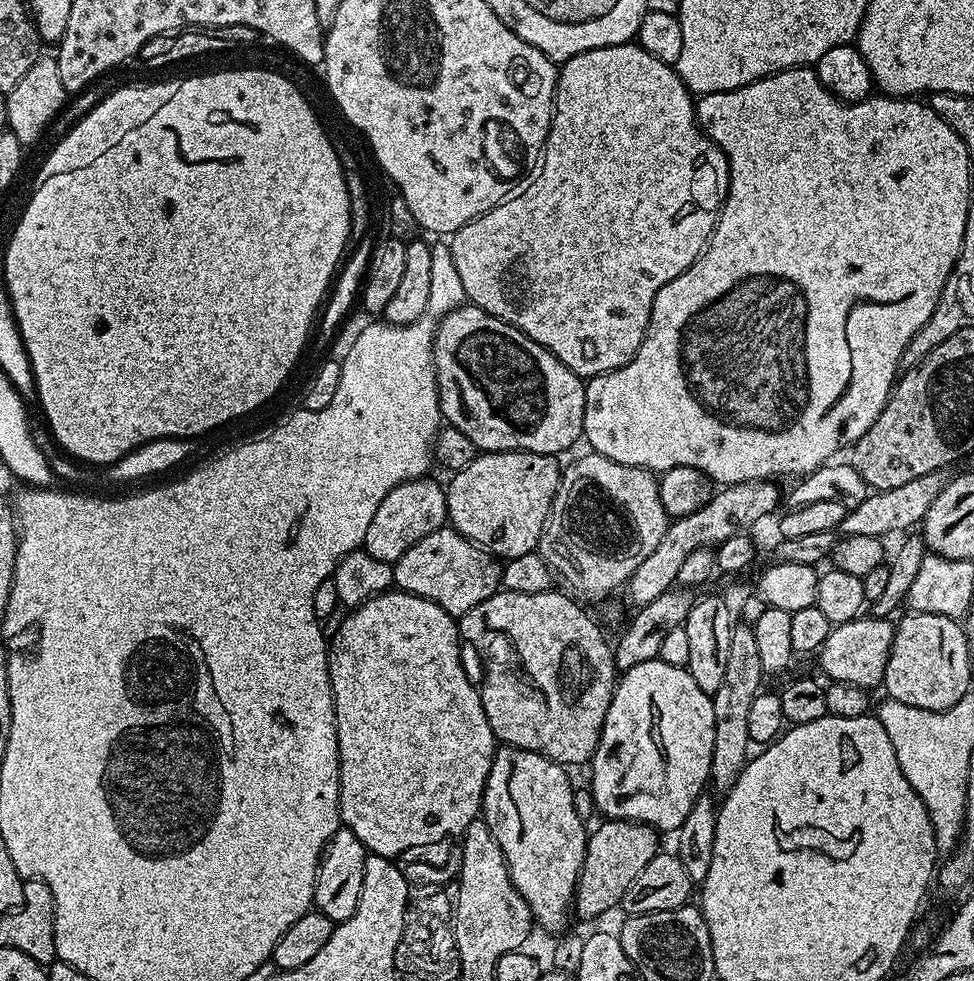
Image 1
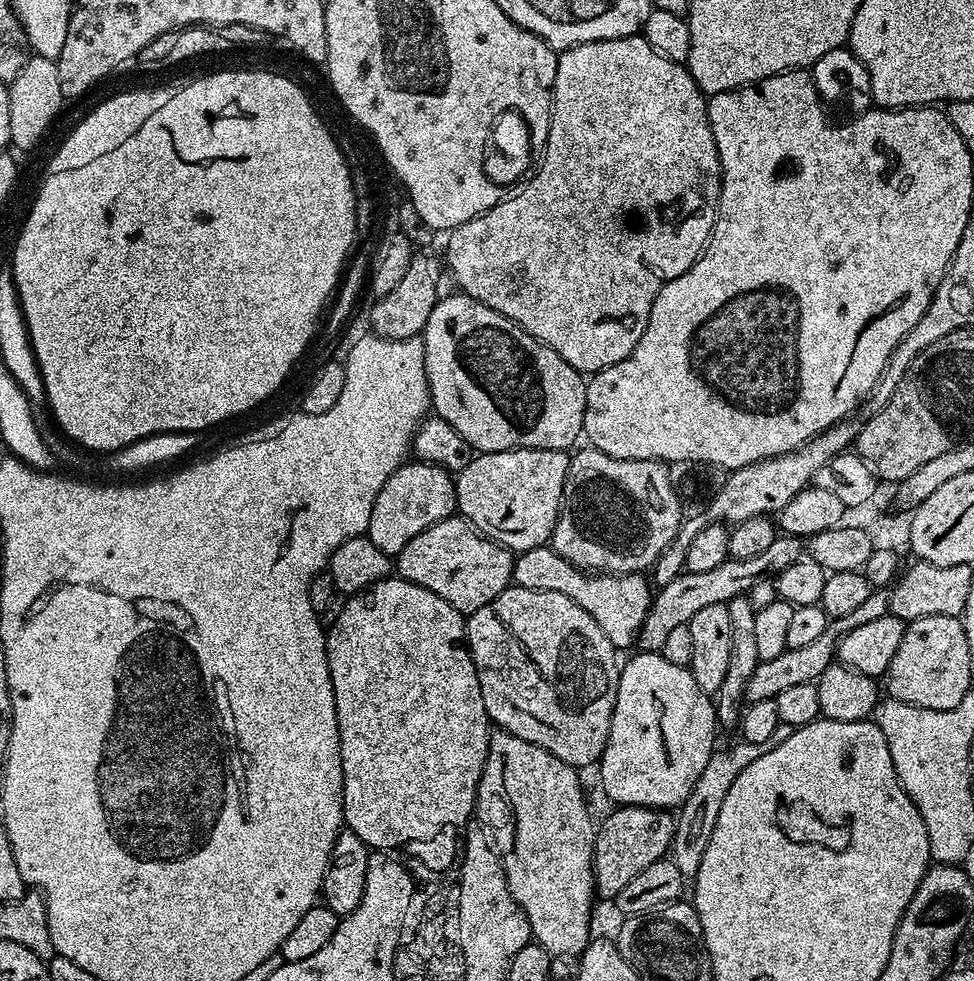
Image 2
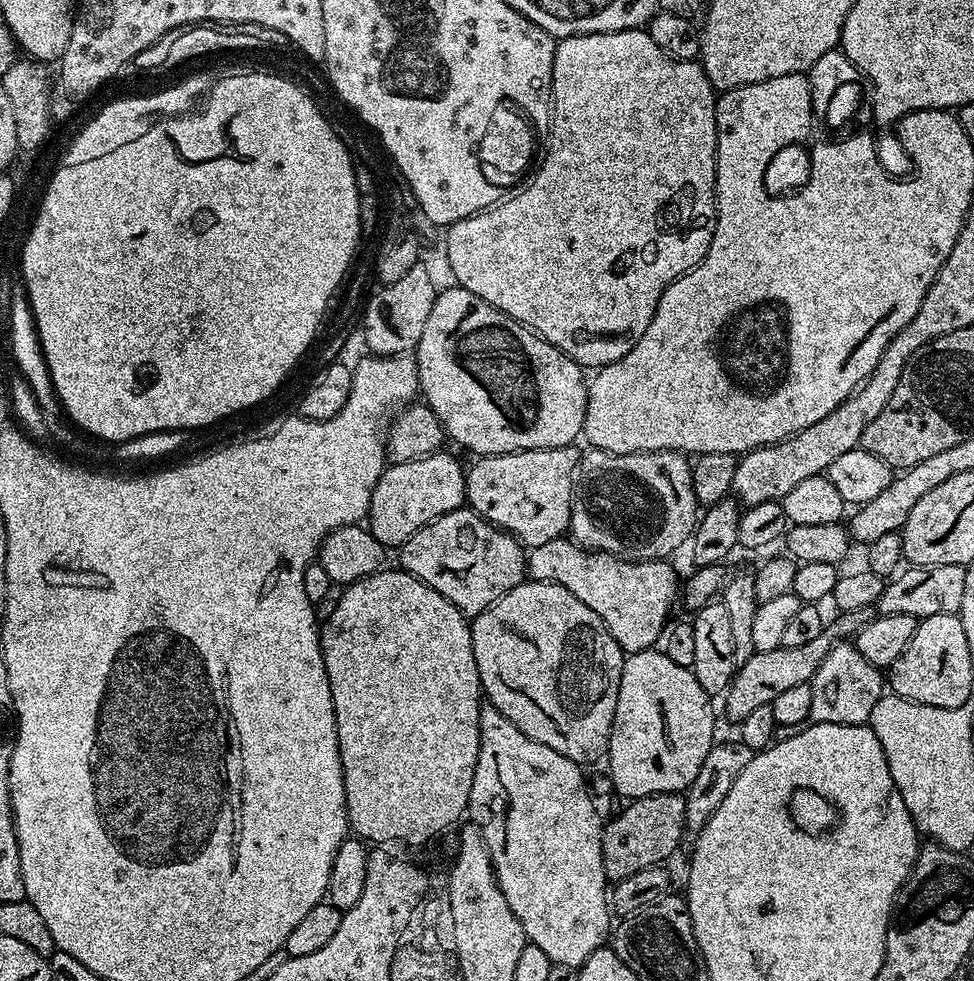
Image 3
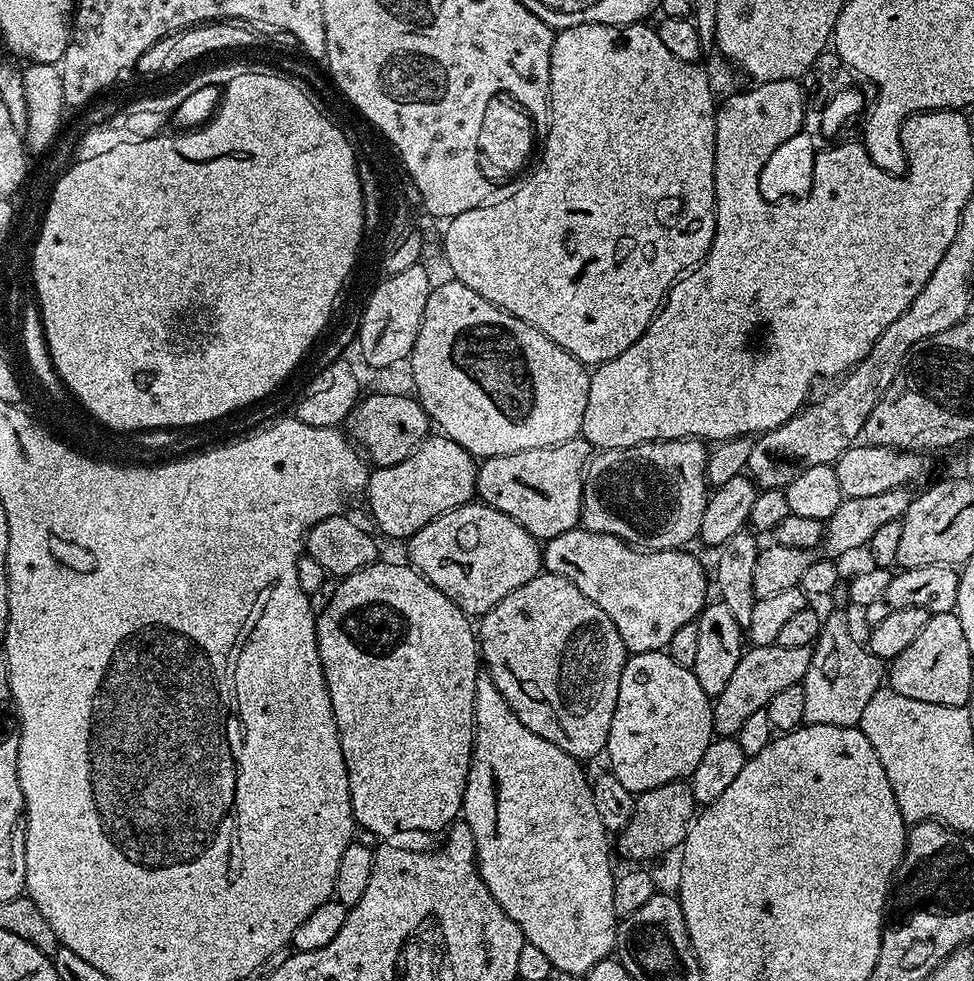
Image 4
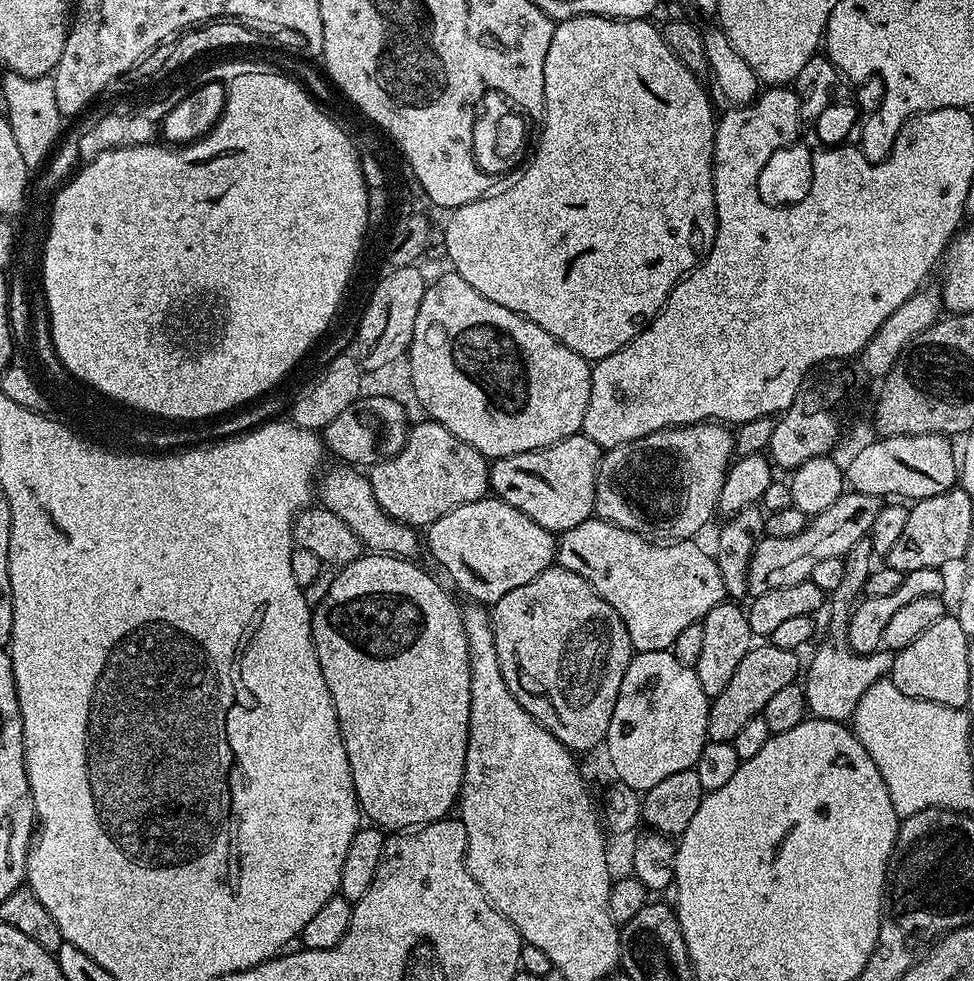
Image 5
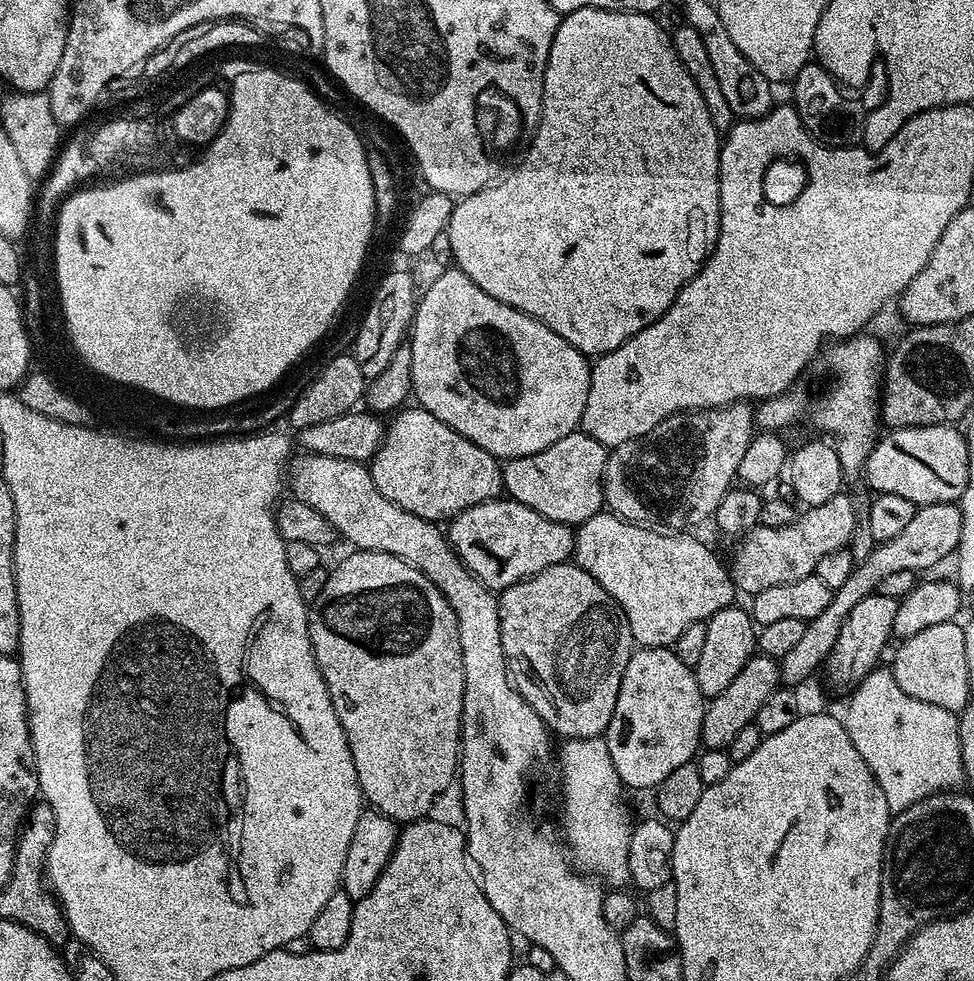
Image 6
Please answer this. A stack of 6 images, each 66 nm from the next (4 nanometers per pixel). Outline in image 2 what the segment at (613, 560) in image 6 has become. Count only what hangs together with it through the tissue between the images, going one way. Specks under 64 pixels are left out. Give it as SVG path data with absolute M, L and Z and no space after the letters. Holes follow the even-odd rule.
M551 546L521 552L512 562L512 584L515 587L566 594L566 598L578 602L578 606L582 606L582 610L586 610L586 614L590 614L590 618L594 618L594 622L602 626L602 634L610 638L617 650L633 647L648 611L652 608L654 588L647 579L644 581L644 578L634 572L589 574L585 569L578 568L566 558L562 558L562 554L555 552Z

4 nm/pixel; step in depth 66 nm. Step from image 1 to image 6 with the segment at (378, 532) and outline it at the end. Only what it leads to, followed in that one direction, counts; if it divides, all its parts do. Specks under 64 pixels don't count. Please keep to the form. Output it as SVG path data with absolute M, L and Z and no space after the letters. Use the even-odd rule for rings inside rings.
M411 407L391 417L384 441L370 461L374 486L390 502L410 510L410 514L418 514L418 518L440 522L443 516L454 517L482 502L497 499L504 492L504 473L497 457L434 418L425 408Z

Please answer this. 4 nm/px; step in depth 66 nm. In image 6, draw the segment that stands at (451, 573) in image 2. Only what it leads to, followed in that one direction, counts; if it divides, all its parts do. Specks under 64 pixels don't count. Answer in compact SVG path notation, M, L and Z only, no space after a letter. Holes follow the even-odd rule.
M497 498L482 502L451 517L449 524L452 524L446 528L449 544L476 578L491 590L509 588L518 581L530 578L550 566L563 564L576 551L576 538L569 525L551 520L540 514L538 510L530 510L530 506L522 506L511 498Z

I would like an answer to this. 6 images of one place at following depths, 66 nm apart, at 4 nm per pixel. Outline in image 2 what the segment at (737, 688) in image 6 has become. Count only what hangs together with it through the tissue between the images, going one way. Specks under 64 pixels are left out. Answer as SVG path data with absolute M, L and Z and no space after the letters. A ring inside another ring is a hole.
M873 590L870 598L866 598L866 602L858 605L851 614L846 614L842 618L829 619L826 630L822 630L822 635L815 642L810 642L807 646L787 648L782 654L778 654L778 658L760 661L747 682L745 701L752 703L754 701L773 700L787 687L798 686L801 682L818 681L823 672L833 665L836 645L840 643L840 639L846 634L850 634L850 630L854 630L858 626L866 626L866 622L875 622L877 618L889 615L889 606L890 591Z

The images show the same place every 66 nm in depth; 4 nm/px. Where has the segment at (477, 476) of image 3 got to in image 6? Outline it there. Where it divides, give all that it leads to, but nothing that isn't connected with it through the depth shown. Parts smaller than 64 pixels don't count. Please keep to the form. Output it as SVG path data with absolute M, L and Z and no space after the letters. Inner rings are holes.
M577 430L538 454L507 461L502 468L504 492L522 506L530 506L530 510L538 510L551 520L579 526L605 507L604 471L609 455L609 449L602 442Z

